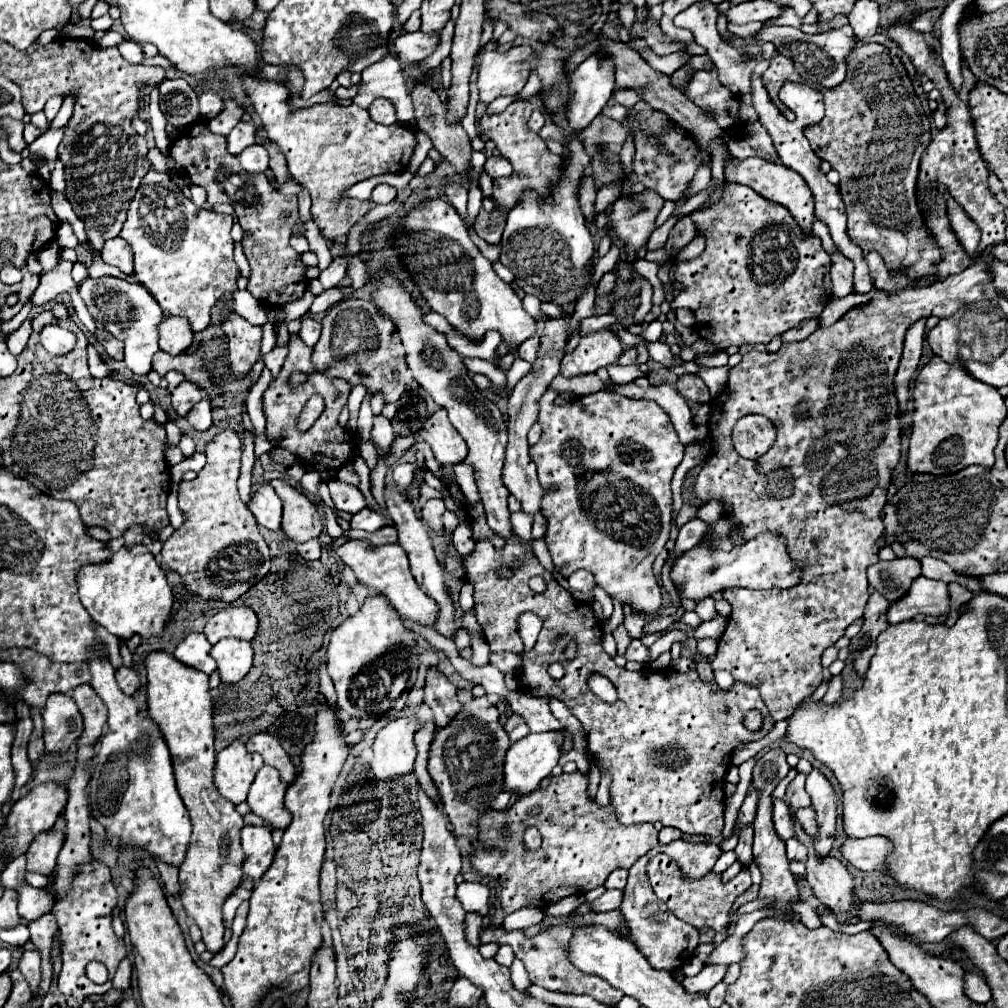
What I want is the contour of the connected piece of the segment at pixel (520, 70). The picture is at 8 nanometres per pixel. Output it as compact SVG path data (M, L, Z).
M529 42L513 44L509 50L483 50L475 56L475 68L477 68L477 88L479 88L479 102L491 104L499 96L515 96L527 82L529 76L529 64L525 62L531 54Z

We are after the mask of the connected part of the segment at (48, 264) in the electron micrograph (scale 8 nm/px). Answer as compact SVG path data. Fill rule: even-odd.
M51 242L51 244L47 244L47 248L41 248L39 252L35 252L35 258L41 264L41 274L43 274L43 272L51 270L61 260L59 258L59 246L55 242Z

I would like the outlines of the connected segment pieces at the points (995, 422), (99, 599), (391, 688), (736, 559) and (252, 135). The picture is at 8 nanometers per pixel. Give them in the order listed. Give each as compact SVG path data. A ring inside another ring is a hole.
M933 356L915 378L913 398L913 434L907 460L911 472L949 474L971 464L993 466L997 428L1007 416L1005 400L997 388L973 378L961 360L947 364L943 358ZM947 438L959 438L961 448L957 448L957 440Z
M123 546L105 562L85 564L77 572L77 584L81 604L87 608L89 616L111 634L121 640L129 640L133 634L141 634L143 638L161 636L171 614L173 590L169 588L165 572L159 568L147 546Z
M371 594L355 616L349 616L333 634L327 648L327 672L335 684L337 708L351 718L383 718L389 712L401 712L409 688L417 678L415 634L407 630L389 606L383 594ZM401 660L409 668L399 672L395 662Z
M761 534L759 538L753 538L749 542L743 544L735 544L731 552L723 552L719 548L713 548L711 540L701 540L695 548L683 552L683 556L679 556L671 568L671 580L675 584L675 588L679 590L679 594L683 598L691 598L695 602L709 598L711 594L723 590L723 588L733 588L733 586L743 586L743 588L789 588L795 586L801 578L799 568L795 566L795 562L789 558L787 548L783 546L783 540L775 534Z
M241 120L227 136L227 150L237 156L243 152L243 148L255 144L255 138L257 138L257 124L253 120Z

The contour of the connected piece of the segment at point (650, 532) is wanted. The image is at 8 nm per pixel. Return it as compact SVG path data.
M547 390L543 400L539 400L539 422L543 426L543 434L541 434L541 440L531 446L531 460L535 460L535 464L537 464L539 482L543 484L543 488L547 488L551 484L555 484L559 488L555 492L555 496L545 496L543 504L541 504L541 514L547 518L545 544L553 558L555 570L563 578L569 578L573 572L583 568L595 576L597 586L603 588L613 600L619 600L623 606L629 606L633 612L639 612L643 616L657 616L661 612L661 588L653 576L651 566L653 566L655 556L663 550L663 544L669 540L671 502L673 502L671 500L671 478L685 454L685 446L679 442L679 436L667 416L667 412L663 412L663 408L659 408L659 404L655 404L653 400L631 400L617 392L595 392L595 394L579 396L575 402L571 402L567 406L555 406L551 392Z

